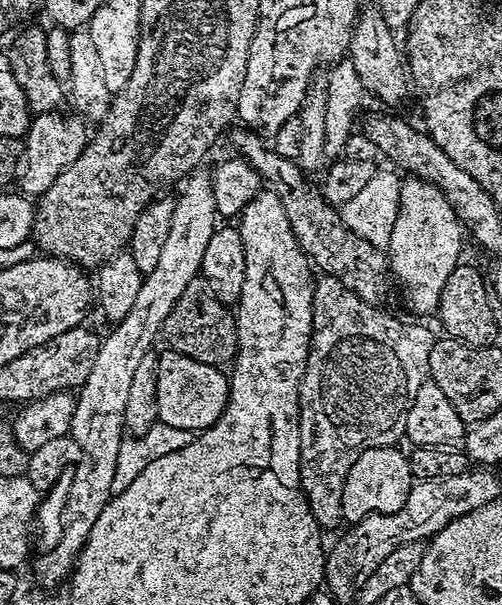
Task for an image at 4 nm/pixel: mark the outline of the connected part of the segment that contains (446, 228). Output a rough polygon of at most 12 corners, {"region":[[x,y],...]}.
{"region":[[398,187],[388,269],[414,313],[437,314],[464,230],[446,196]]}

